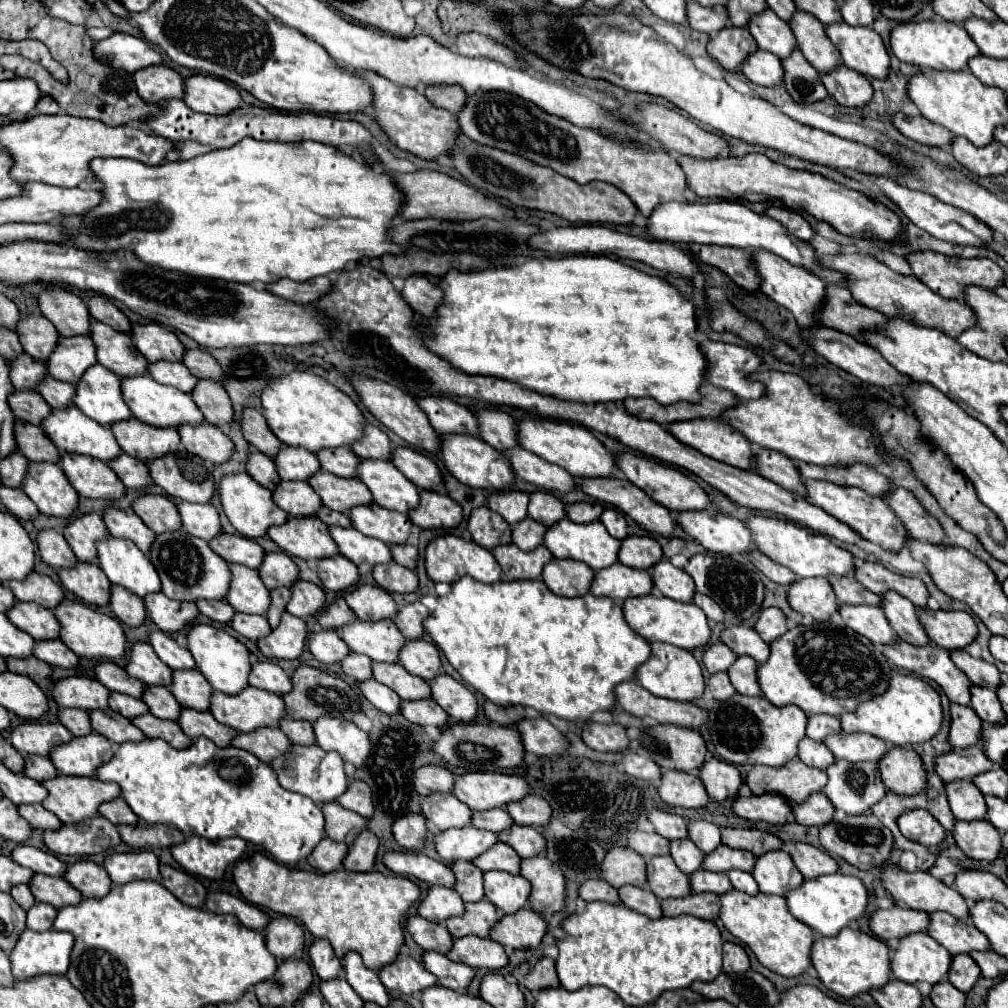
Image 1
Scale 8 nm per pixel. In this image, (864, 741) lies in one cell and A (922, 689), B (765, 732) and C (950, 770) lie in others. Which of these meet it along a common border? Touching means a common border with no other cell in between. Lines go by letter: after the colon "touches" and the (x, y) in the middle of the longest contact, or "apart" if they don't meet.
A: touches (868, 734)
B: apart
C: apart

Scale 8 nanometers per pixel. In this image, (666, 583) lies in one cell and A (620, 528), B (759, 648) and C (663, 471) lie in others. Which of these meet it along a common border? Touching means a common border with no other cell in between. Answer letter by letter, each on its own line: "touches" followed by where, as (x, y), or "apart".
A: apart
B: apart
C: apart

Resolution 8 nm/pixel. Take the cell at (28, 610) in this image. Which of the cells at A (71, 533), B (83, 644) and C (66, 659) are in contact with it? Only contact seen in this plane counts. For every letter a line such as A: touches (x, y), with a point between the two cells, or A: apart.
A: apart
B: touches (58, 623)
C: touches (46, 639)

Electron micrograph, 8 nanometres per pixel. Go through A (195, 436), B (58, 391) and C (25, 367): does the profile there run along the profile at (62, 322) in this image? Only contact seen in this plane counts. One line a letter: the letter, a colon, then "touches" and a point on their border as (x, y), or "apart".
A: apart
B: apart
C: apart

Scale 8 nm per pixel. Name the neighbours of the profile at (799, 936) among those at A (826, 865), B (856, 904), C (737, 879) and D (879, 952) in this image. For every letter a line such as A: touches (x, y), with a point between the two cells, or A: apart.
A: apart
B: touches (797, 918)
C: touches (744, 891)
D: touches (809, 952)

